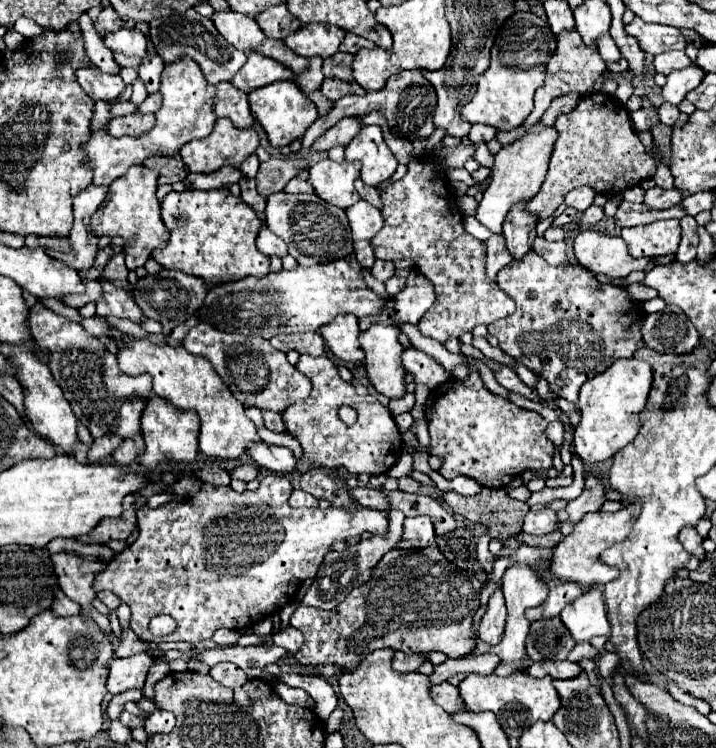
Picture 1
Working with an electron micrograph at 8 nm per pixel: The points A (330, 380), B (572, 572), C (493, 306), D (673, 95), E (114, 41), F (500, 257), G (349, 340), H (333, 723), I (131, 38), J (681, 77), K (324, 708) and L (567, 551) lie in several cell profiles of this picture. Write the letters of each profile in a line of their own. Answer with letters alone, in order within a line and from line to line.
A
B L
C
D J
E I
F
G
H
K

